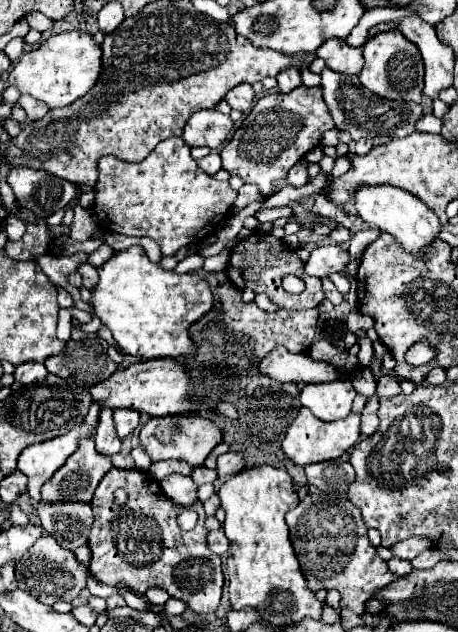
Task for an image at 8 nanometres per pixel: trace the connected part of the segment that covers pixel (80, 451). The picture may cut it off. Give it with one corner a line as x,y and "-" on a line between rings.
84,437
78,441
76,453
72,453
72,457
56,471
56,477
42,485
42,499
90,503
98,481
110,469
110,457
96,451
92,437

